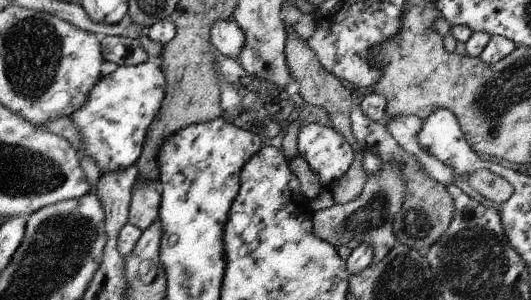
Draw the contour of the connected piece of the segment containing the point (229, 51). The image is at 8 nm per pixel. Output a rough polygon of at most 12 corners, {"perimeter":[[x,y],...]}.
{"perimeter":[[233,18],[211,27],[210,42],[217,53],[238,60],[245,44]]}

